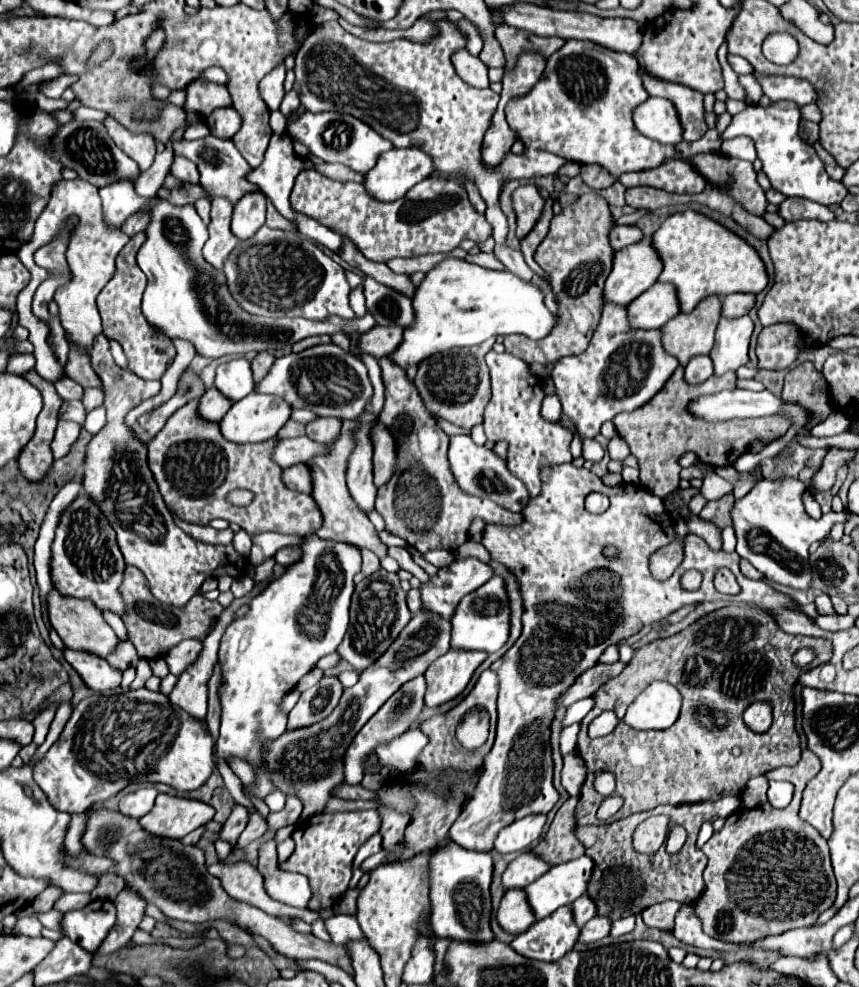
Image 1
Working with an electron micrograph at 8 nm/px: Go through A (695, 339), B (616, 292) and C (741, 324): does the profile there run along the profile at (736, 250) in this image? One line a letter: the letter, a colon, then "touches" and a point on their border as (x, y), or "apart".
A: touches (699, 302)
B: touches (657, 257)
C: apart

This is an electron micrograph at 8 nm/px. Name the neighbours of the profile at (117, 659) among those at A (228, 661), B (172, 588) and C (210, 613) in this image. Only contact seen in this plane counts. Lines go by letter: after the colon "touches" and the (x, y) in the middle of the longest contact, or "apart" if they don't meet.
A: apart
B: apart
C: touches (134, 648)

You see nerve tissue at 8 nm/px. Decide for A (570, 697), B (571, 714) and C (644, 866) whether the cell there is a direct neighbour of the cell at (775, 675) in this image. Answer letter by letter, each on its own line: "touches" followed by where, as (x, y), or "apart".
A: touches (610, 678)
B: touches (589, 710)
C: touches (670, 804)

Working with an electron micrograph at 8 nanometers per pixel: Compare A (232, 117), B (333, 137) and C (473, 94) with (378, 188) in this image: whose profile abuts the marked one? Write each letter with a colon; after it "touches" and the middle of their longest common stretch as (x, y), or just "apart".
A: apart
B: touches (384, 152)
C: touches (422, 152)

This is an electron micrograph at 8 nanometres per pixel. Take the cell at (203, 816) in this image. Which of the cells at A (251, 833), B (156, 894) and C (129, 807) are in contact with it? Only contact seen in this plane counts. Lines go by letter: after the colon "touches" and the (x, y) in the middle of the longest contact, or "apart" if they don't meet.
A: apart
B: touches (155, 835)
C: touches (150, 809)

